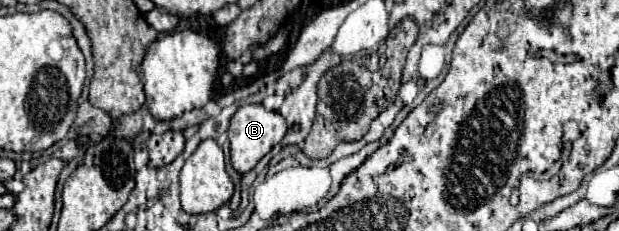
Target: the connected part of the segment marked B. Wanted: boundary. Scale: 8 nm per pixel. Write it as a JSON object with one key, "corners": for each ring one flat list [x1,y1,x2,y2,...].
{"corners":[[242,105,242,107,238,107,238,111,230,119,230,127,228,127,232,167,240,175,248,173,272,149,274,143,282,141,282,137,286,135,286,131,288,131,288,125,286,125,286,121,282,119,280,113,266,111,262,105]]}

